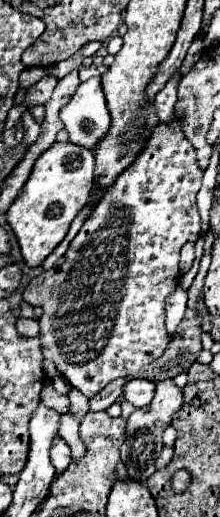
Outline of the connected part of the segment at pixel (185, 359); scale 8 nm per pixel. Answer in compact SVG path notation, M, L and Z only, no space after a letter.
M201 326L187 328L179 332L171 342L169 350L149 366L149 380L157 382L157 378L173 378L175 374L189 370L189 366L197 360L201 352Z

